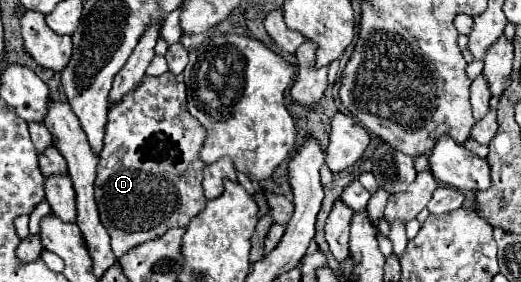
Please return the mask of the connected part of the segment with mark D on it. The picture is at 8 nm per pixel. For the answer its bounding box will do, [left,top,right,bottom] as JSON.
[95,71,207,259]

